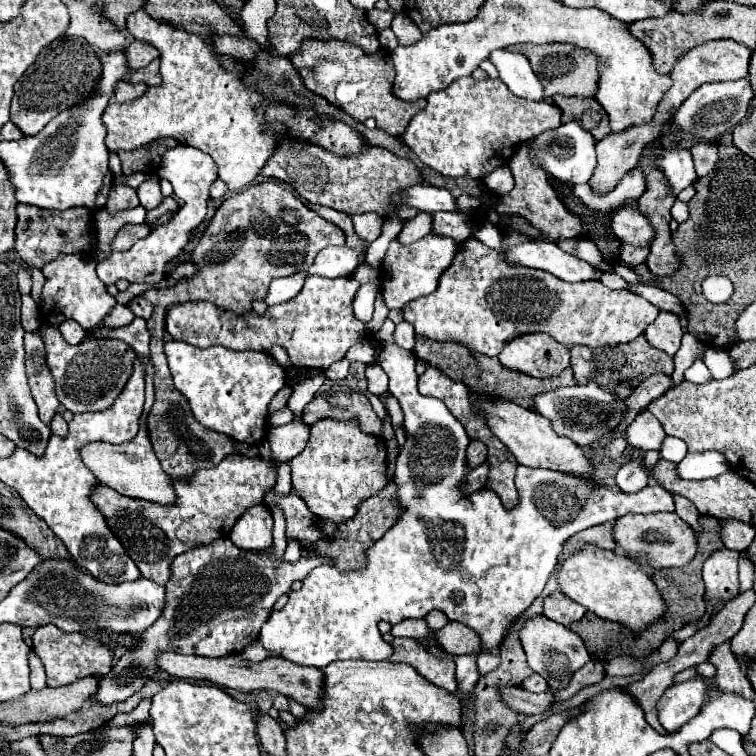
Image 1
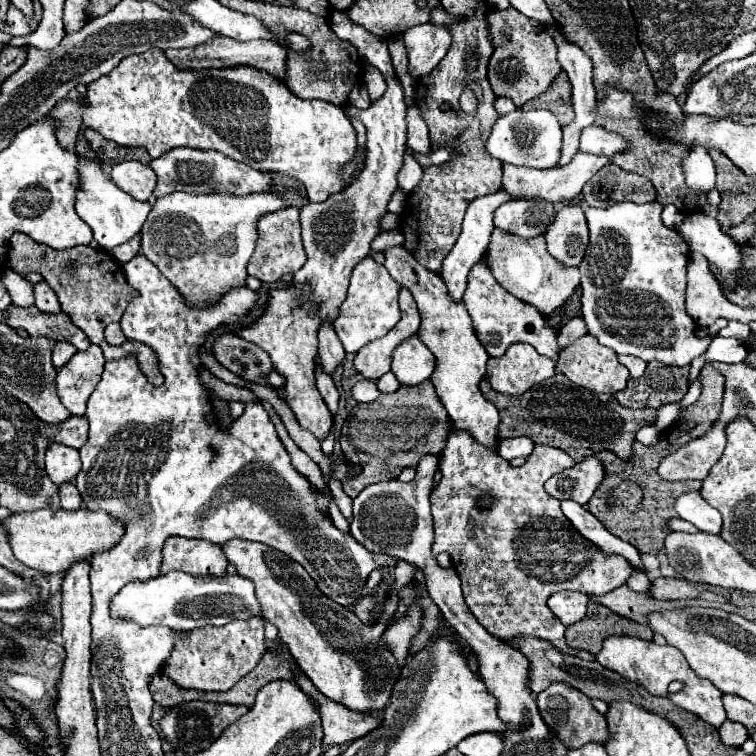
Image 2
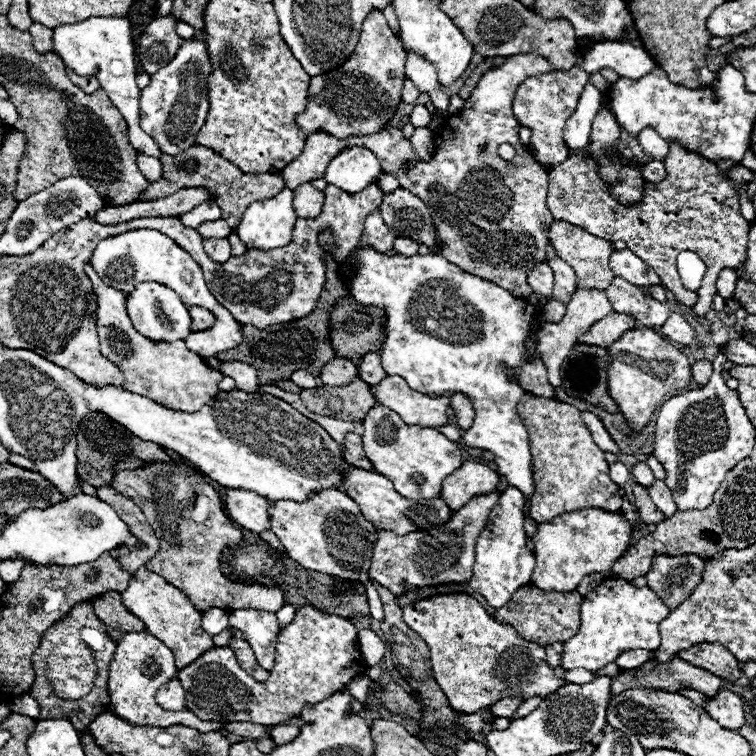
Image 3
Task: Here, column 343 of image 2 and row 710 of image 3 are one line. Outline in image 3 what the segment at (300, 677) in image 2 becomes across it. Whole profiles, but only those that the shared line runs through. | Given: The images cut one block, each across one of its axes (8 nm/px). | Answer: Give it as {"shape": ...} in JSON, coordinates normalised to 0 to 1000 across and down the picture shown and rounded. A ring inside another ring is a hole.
{"shape":[[[952,913],[939,929],[931,934],[931,939],[955,958],[955,963],[976,966],[979,960],[987,958],[984,950],[984,929],[974,915],[966,913]]]}

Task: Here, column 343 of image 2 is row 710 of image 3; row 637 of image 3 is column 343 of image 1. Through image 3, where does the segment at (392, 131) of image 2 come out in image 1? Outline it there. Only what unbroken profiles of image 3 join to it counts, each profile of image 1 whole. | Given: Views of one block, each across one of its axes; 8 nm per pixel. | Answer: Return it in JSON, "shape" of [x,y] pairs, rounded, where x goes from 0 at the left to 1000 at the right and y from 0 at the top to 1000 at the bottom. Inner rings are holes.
{"shape":[[[411,364],[405,368],[399,386],[368,405],[357,405],[349,418],[325,415],[310,418],[286,407],[278,399],[235,402],[222,410],[220,437],[230,450],[249,452],[259,460],[275,460],[291,455],[304,463],[357,463],[360,455],[378,460],[389,484],[405,484],[415,489],[431,489],[437,481],[452,476],[463,458],[476,452],[481,444],[481,429],[468,421],[466,397],[476,376],[463,368],[423,368]]]}

